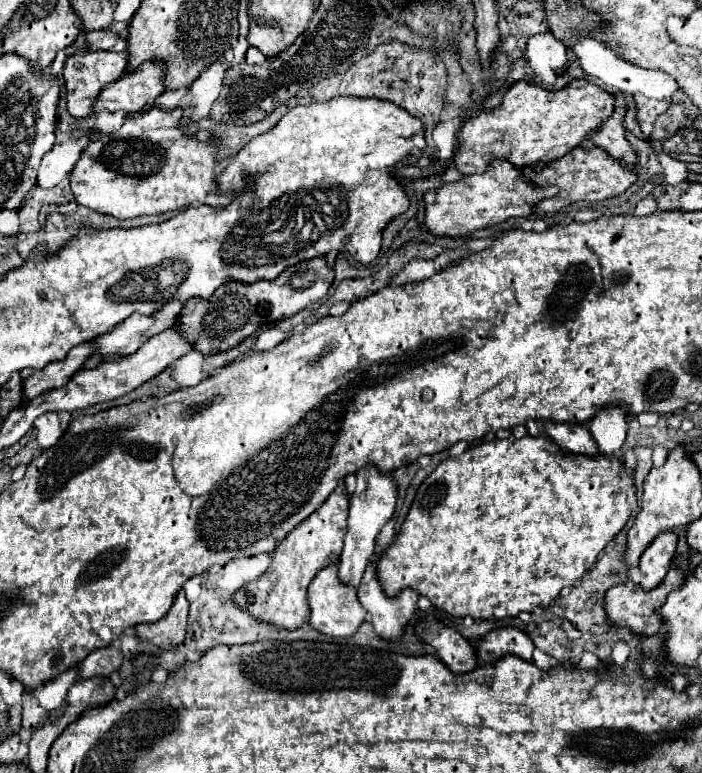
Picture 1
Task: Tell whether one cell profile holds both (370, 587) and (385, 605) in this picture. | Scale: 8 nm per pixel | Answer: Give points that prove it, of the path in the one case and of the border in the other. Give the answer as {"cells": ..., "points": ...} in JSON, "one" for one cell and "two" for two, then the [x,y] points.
{"cells":"one","points":[[374,599]]}

